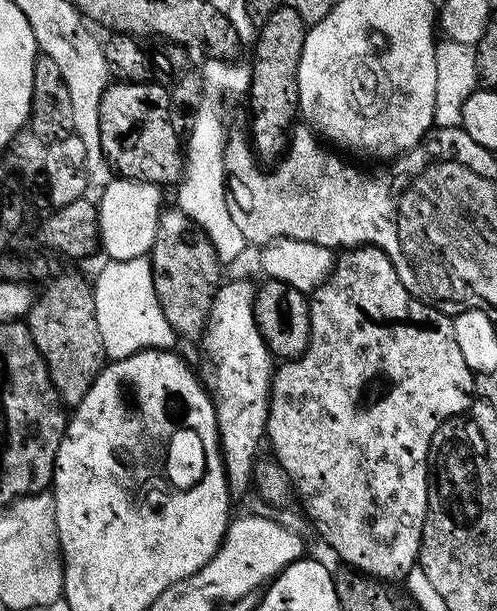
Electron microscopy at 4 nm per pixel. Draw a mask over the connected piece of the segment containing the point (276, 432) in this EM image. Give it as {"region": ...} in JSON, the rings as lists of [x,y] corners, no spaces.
{"region":[[[360,245],[339,252],[333,271],[308,298],[311,333],[307,349],[297,360],[283,360],[275,368],[274,376],[270,378],[270,406],[265,440],[268,445],[270,441],[270,449],[274,452],[271,453],[273,460],[286,472],[293,492],[302,500],[311,523],[315,525],[321,537],[334,548],[335,555],[342,563],[383,583],[401,582],[408,575],[409,569],[416,564],[422,542],[422,528],[428,511],[430,440],[446,420],[465,414],[469,410],[472,394],[476,389],[476,377],[468,363],[464,363],[464,355],[460,355],[451,314],[442,313],[446,311],[423,301],[421,296],[411,292],[400,279],[400,275],[396,275],[396,267],[392,267],[384,251],[380,251],[374,245]]]}

